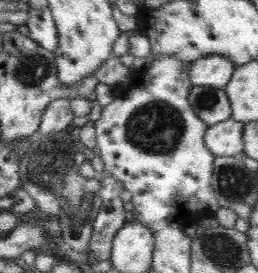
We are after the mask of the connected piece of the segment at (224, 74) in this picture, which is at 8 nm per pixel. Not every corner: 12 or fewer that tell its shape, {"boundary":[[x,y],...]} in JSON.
{"boundary":[[219,54],[191,63],[193,87],[223,89],[235,64]]}

